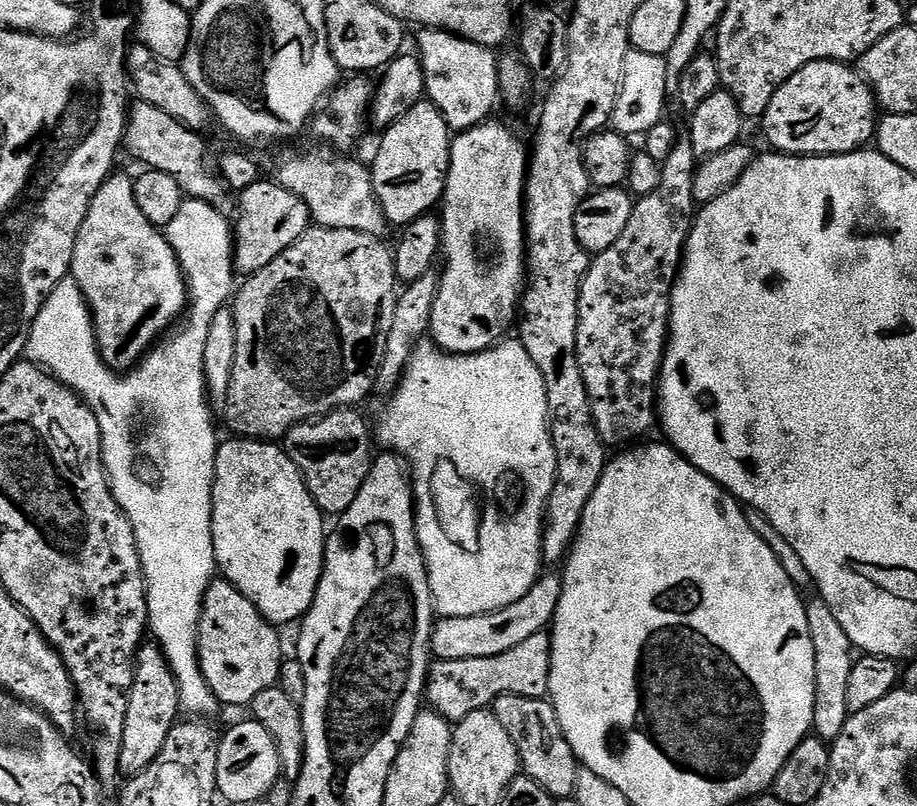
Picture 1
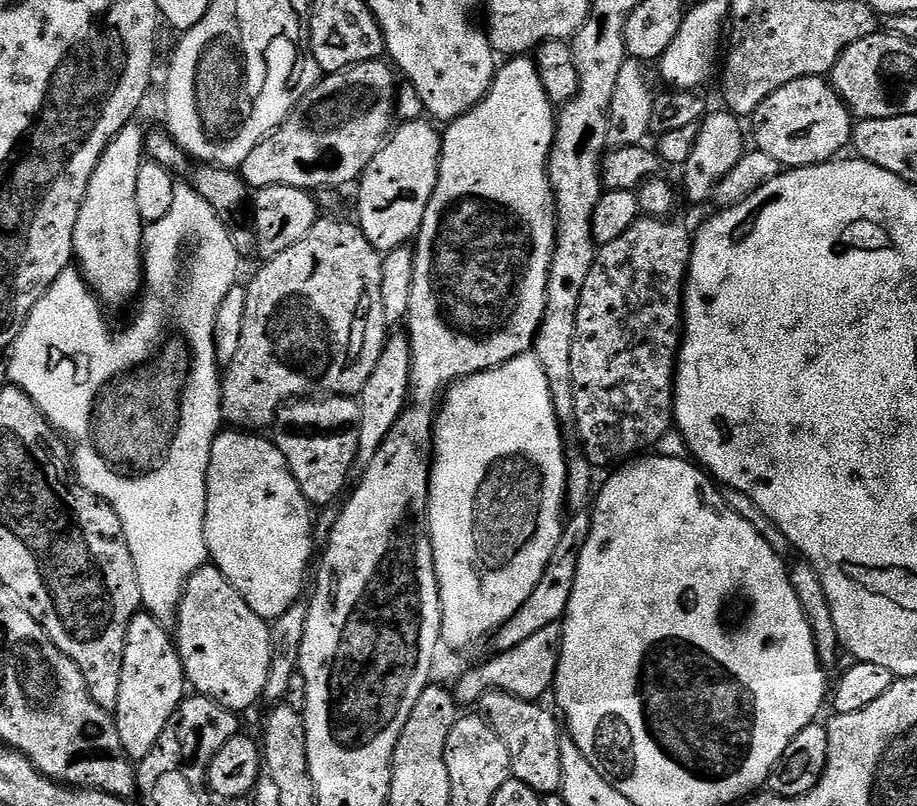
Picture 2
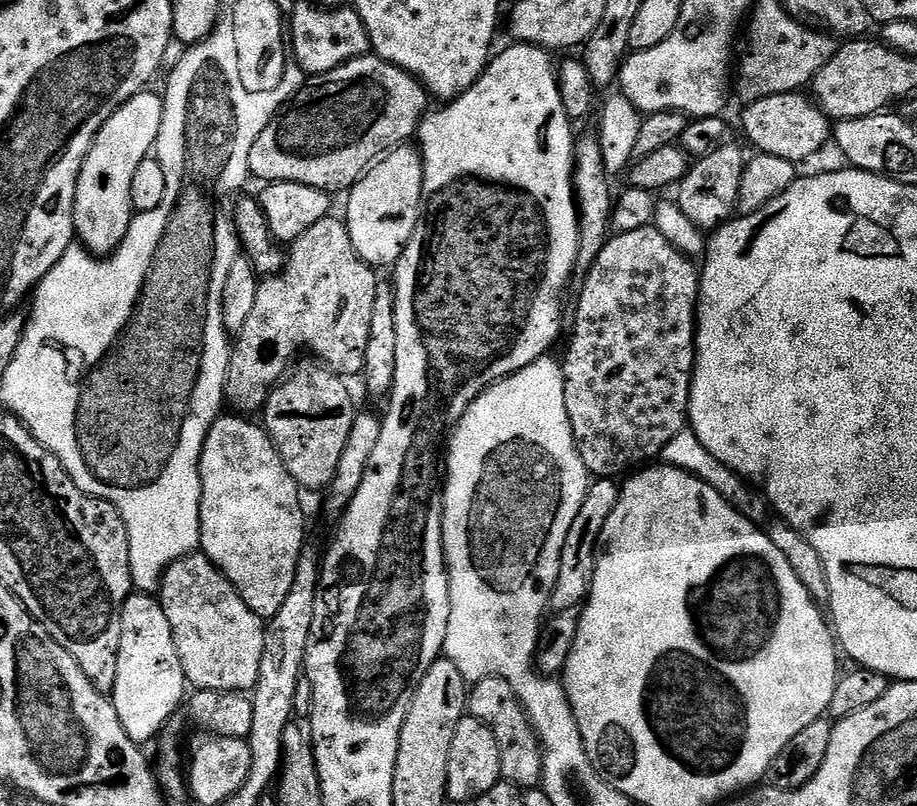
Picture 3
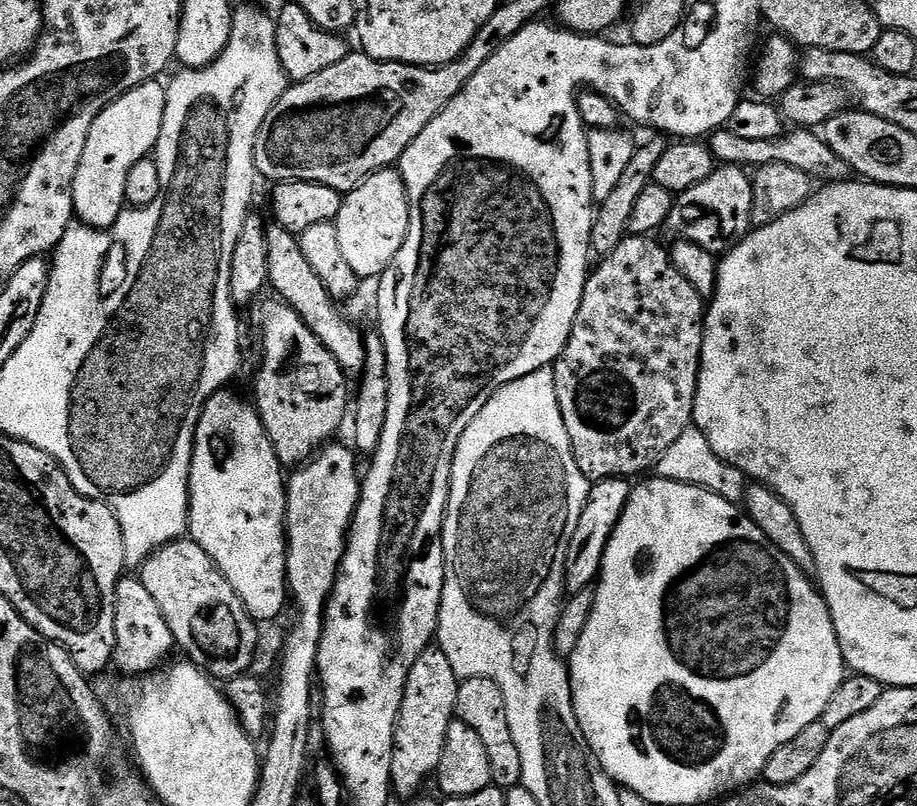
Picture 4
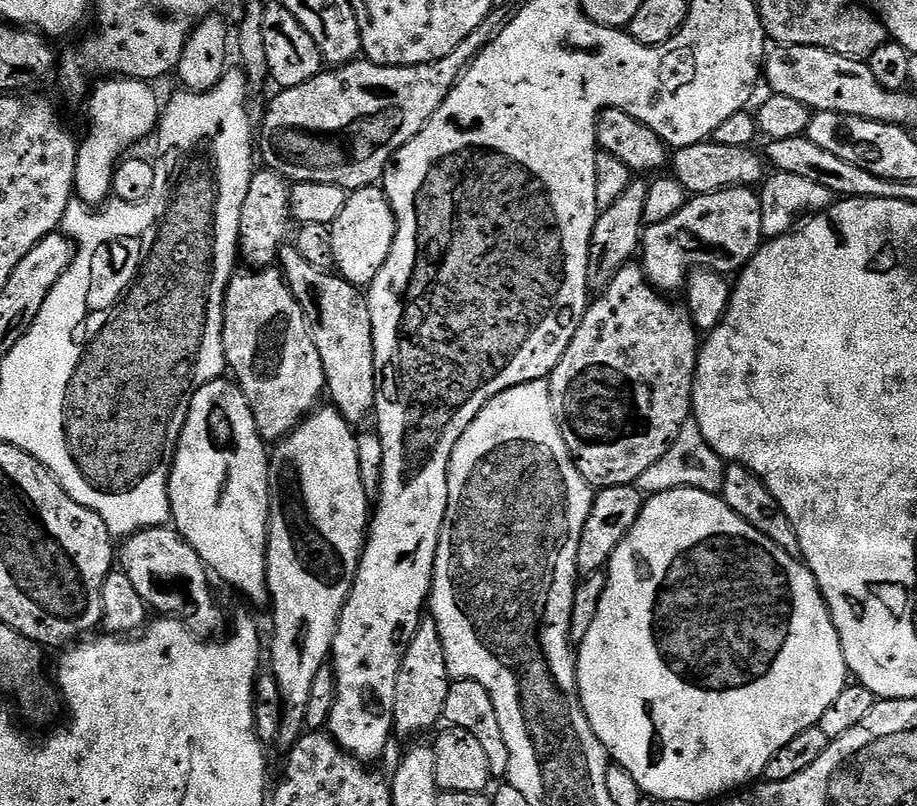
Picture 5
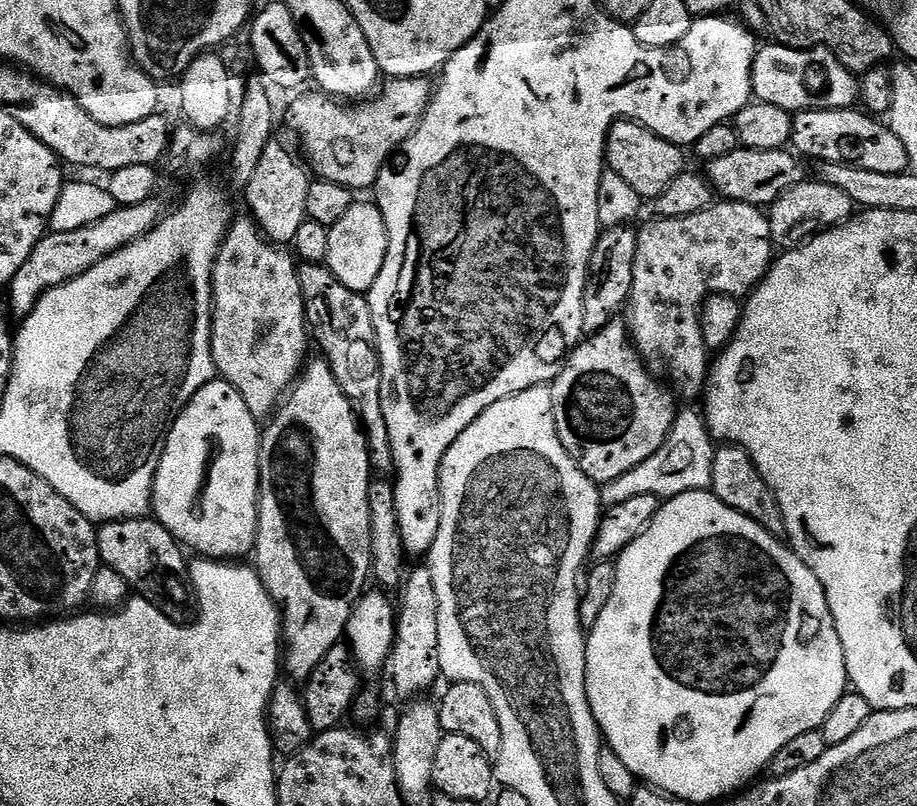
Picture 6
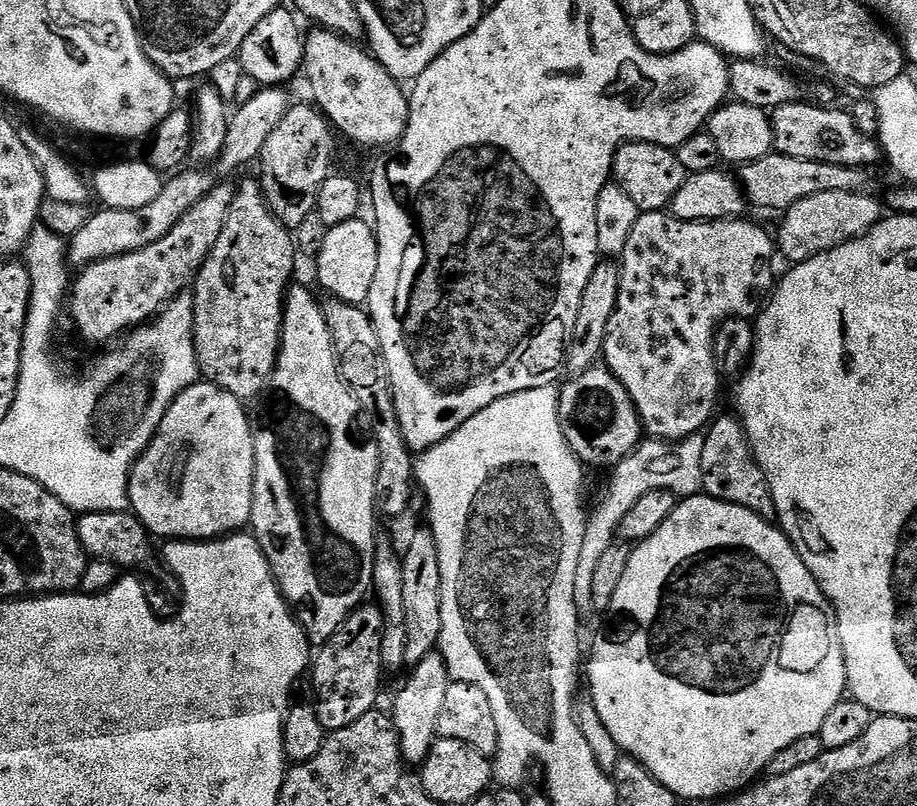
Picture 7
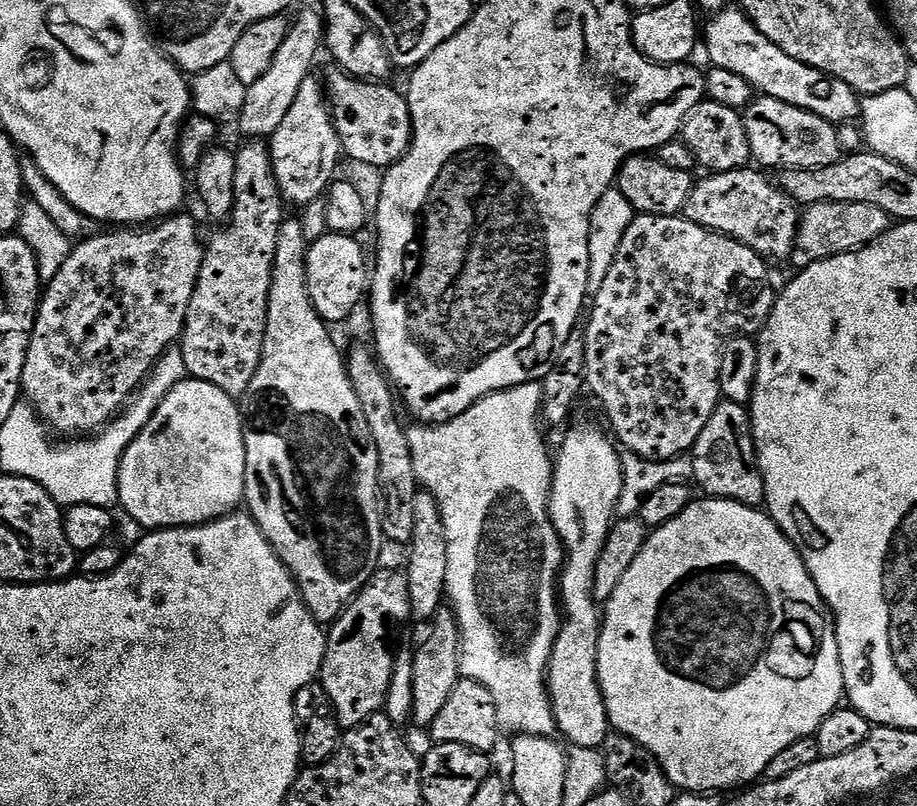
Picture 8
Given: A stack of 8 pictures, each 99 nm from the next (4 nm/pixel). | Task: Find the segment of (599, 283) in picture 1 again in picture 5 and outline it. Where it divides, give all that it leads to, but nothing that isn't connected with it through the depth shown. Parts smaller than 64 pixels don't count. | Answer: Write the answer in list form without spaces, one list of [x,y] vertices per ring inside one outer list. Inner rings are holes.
[[[633,262],[622,266],[622,270],[618,270],[618,274],[614,274],[614,282],[610,282],[610,286],[606,286],[603,292],[589,303],[570,346],[566,346],[566,354],[562,354],[558,366],[553,370],[551,376],[547,377],[550,398],[554,406],[554,414],[558,418],[558,426],[562,430],[562,438],[568,449],[572,451],[572,458],[575,460],[582,478],[586,478],[586,482],[592,485],[593,489],[636,484],[643,472],[649,466],[654,466],[654,462],[658,462],[658,458],[662,458],[662,454],[666,454],[666,450],[678,438],[682,426],[686,426],[686,422],[692,416],[694,374],[696,373],[696,359],[700,357],[702,336],[697,332],[687,307],[680,302],[675,304],[672,300],[675,299],[669,298],[649,282],[647,274],[639,263]]]

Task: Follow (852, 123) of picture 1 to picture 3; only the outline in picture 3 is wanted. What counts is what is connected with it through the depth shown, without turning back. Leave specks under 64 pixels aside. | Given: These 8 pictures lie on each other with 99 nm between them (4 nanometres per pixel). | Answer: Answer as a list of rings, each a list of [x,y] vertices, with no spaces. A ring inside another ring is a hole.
[[[803,91],[774,94],[770,98],[753,100],[744,112],[744,136],[756,147],[757,153],[774,154],[778,158],[786,158],[793,162],[808,160],[815,152],[824,148],[824,143],[830,140],[830,118],[816,105],[816,101],[809,98]]]

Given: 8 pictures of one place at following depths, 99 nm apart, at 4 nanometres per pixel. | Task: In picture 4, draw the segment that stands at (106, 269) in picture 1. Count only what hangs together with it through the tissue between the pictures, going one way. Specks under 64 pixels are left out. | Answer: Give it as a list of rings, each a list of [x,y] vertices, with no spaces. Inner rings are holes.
[[[149,82],[131,88],[113,104],[107,104],[104,112],[94,118],[94,126],[90,126],[86,150],[82,150],[82,162],[78,162],[78,174],[74,174],[72,187],[72,206],[79,223],[87,224],[89,228],[112,228],[114,222],[118,222],[120,213],[125,211],[124,196],[134,208],[144,208],[158,198],[162,178],[158,174],[156,161],[152,158],[140,159],[153,155],[165,110],[165,85]]]

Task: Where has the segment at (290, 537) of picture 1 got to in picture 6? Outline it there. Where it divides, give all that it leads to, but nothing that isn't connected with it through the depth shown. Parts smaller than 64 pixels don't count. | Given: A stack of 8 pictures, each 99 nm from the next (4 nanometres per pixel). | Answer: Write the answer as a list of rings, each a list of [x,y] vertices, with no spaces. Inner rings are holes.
[[[223,378],[214,379],[206,386],[202,386],[202,390],[198,390],[198,394],[194,394],[194,398],[190,398],[188,405],[176,415],[176,420],[172,424],[172,429],[168,431],[168,436],[164,439],[164,448],[160,452],[158,470],[154,474],[151,511],[154,513],[154,519],[156,519],[162,526],[166,526],[166,530],[170,530],[172,537],[185,549],[191,550],[191,548],[193,548],[193,550],[196,551],[195,555],[197,557],[218,560],[221,562],[236,562],[241,558],[248,558],[253,555],[256,547],[258,518],[260,517],[261,435],[261,425],[258,423],[256,417],[250,414],[250,406],[246,406],[242,394],[238,394],[238,390],[234,390],[234,386],[230,386]]]

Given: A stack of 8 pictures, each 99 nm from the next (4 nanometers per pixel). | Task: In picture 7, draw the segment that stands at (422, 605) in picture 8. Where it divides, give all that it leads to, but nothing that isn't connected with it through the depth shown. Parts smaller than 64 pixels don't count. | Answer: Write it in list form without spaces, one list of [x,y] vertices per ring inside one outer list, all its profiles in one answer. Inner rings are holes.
[[[423,527],[409,538],[404,552],[402,550],[403,609],[406,612],[405,662],[408,666],[422,662],[426,654],[437,651],[442,634],[442,566],[438,562],[438,542],[431,527]]]

